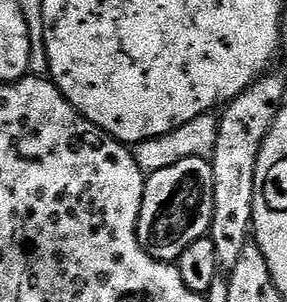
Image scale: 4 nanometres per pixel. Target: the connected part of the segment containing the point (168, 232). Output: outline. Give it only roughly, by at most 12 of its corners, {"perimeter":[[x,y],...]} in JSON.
{"perimeter":[[213,168],[146,175],[139,242],[178,263],[213,220]]}

